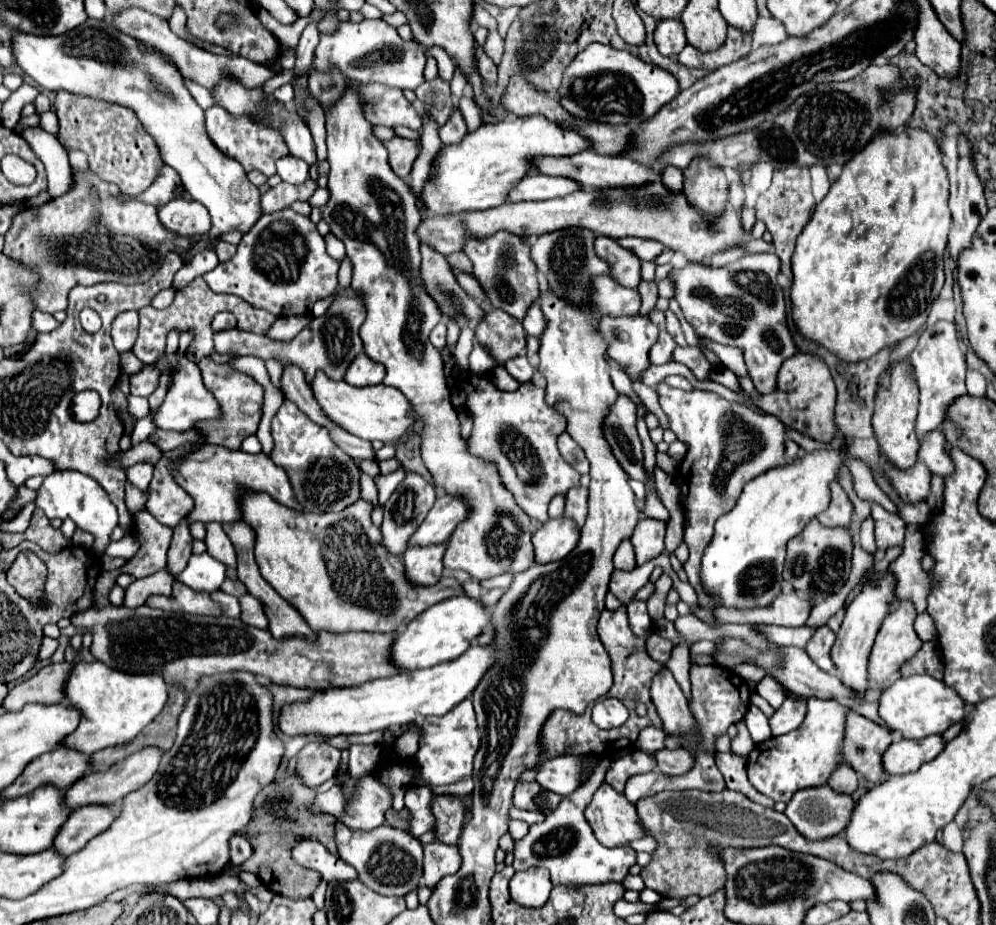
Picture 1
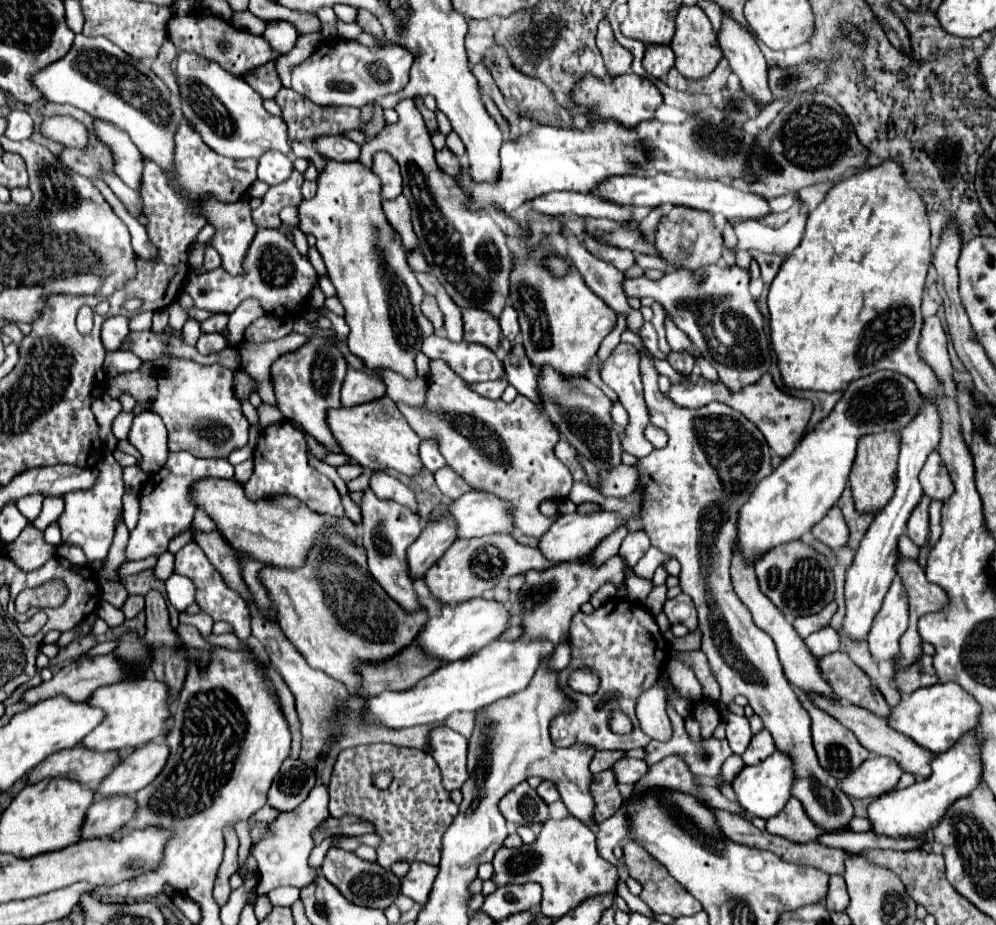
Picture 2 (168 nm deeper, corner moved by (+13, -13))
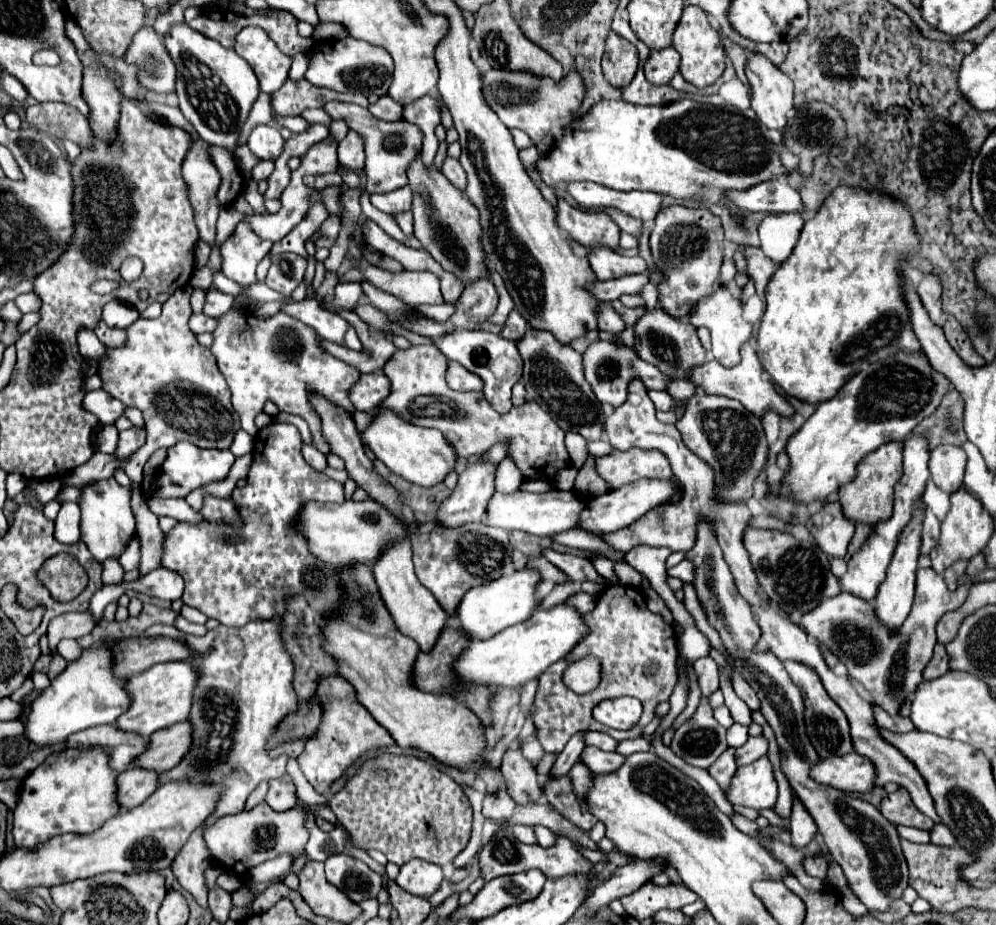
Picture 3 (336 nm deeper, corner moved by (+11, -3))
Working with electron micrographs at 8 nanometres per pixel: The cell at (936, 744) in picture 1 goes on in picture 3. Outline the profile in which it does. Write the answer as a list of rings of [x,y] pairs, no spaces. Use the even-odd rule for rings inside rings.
[[[856,752],[820,760],[820,764],[810,770],[810,774],[820,784],[834,786],[844,792],[872,792],[876,788],[874,764]]]

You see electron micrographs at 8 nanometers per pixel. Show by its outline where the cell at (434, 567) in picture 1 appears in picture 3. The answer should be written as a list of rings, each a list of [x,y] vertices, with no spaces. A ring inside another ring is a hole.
[[[472,464],[460,472],[452,494],[440,504],[434,522],[450,528],[468,522],[480,522],[488,498],[494,494],[494,466]]]

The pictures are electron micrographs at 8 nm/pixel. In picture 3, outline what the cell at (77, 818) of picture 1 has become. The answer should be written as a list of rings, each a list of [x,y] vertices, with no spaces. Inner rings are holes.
[[[128,768],[116,778],[116,802],[122,810],[136,808],[158,788],[158,774],[142,768]]]

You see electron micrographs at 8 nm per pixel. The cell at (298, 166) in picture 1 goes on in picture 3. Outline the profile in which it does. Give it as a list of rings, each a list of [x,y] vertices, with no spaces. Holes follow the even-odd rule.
[[[256,126],[248,138],[248,148],[260,160],[276,160],[282,154],[286,140],[272,126]]]

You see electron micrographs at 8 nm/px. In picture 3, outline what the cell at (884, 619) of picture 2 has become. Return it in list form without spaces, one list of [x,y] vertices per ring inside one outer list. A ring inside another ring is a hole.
[[[922,502],[916,504],[914,516],[912,516],[910,524],[900,534],[896,552],[894,552],[892,562],[890,562],[888,572],[886,572],[886,580],[878,588],[878,596],[876,596],[874,610],[876,610],[878,620],[890,632],[896,632],[898,626],[904,624],[904,620],[908,618],[910,608],[912,608],[912,600],[914,600],[914,578],[916,578],[916,560],[918,560],[918,554],[920,554],[920,524],[922,524]]]

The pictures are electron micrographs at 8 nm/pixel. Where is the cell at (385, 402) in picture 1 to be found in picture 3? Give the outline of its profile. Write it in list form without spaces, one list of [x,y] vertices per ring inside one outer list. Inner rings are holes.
[[[376,408],[376,412],[372,412],[372,420],[360,432],[360,438],[392,472],[418,486],[430,488],[434,484],[440,484],[444,476],[456,468],[458,456],[438,430],[406,424],[404,420],[400,420],[400,416],[394,416],[394,412],[386,408]]]

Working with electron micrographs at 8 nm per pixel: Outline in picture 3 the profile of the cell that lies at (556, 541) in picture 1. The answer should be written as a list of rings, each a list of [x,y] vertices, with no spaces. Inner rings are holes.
[[[638,480],[634,484],[626,484],[618,490],[610,490],[598,498],[592,498],[584,504],[582,516],[578,518],[578,530],[590,532],[590,534],[606,534],[626,528],[630,522],[642,518],[648,510],[656,508],[664,500],[672,498],[672,494],[678,490],[678,484],[668,480]]]

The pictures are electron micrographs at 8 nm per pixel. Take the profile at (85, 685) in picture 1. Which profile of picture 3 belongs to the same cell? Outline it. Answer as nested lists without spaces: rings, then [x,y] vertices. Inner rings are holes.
[[[190,662],[156,664],[150,670],[132,676],[126,682],[126,690],[130,694],[130,708],[116,720],[116,726],[120,730],[148,738],[156,730],[184,722],[192,706],[194,686],[196,686],[196,668]]]

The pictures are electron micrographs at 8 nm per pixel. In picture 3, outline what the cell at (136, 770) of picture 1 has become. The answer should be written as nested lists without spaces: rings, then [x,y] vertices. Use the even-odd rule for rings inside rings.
[[[180,722],[170,728],[154,732],[148,738],[146,750],[134,758],[132,766],[146,768],[156,774],[174,768],[192,744],[190,734],[192,734],[192,726],[188,722]]]

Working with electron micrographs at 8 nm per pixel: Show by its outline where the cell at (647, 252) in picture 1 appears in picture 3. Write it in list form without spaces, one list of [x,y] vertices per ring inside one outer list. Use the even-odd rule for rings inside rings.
[[[558,200],[558,226],[582,246],[606,244],[606,248],[618,248],[620,228],[606,212],[586,212],[572,208],[566,200]]]

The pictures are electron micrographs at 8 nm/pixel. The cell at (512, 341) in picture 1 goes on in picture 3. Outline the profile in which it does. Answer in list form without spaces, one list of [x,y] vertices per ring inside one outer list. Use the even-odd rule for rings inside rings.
[[[478,280],[464,288],[456,312],[452,314],[452,324],[458,330],[472,330],[472,318],[476,318],[476,322],[484,322],[494,314],[496,306],[498,292],[492,280]]]

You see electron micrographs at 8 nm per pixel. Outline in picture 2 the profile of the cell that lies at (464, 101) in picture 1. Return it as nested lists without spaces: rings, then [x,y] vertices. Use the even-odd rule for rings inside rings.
[[[452,132],[448,138],[446,138],[446,146],[452,154],[456,154],[458,158],[464,156],[464,144],[460,142],[460,138],[456,138],[456,132]]]

